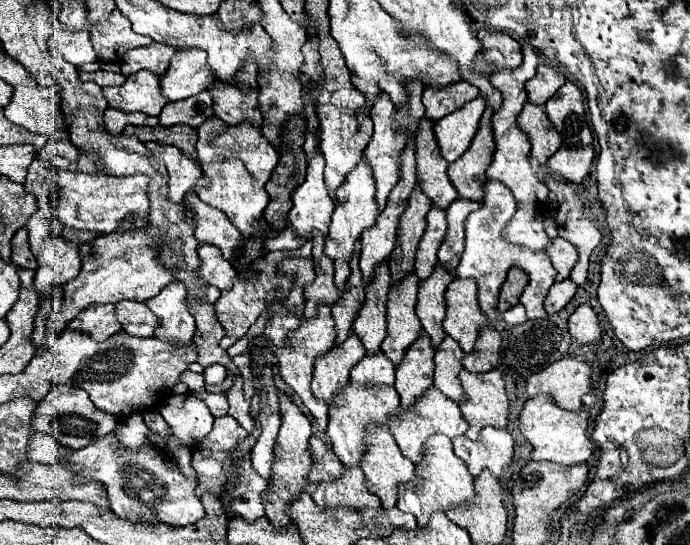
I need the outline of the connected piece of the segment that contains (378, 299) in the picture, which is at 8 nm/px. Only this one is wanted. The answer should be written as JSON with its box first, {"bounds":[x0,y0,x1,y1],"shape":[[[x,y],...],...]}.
{"bounds":[353,265,391,355],"shape":[[[381,265],[377,275],[365,289],[365,305],[361,307],[361,315],[353,323],[353,333],[361,339],[367,355],[377,355],[381,351],[381,343],[387,335],[387,295],[391,287],[389,267]]]}

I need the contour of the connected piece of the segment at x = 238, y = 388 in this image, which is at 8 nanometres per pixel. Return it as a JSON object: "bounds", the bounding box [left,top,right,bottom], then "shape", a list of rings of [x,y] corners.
{"bounds":[227,375,253,433],"shape":[[[237,375],[235,381],[233,381],[233,387],[229,389],[227,393],[227,399],[229,399],[229,415],[237,419],[237,423],[247,431],[251,433],[253,431],[253,419],[249,415],[249,401],[243,397],[243,381],[241,377]]]}

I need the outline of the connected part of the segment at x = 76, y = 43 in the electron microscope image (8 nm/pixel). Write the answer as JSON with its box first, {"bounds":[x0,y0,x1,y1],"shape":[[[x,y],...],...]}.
{"bounds":[51,29,97,67],"shape":[[[55,29],[55,33],[51,35],[51,51],[61,53],[63,59],[69,61],[75,67],[81,67],[85,63],[97,61],[95,49],[91,45],[89,31]]]}

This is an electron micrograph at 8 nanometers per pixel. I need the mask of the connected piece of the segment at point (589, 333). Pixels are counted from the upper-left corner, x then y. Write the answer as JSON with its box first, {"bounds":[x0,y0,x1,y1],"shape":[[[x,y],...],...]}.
{"bounds":[569,303,603,343],"shape":[[[589,303],[579,305],[573,311],[573,315],[569,317],[569,333],[579,343],[593,343],[593,341],[601,339],[601,335],[603,335],[601,321],[599,321],[597,311]]]}

